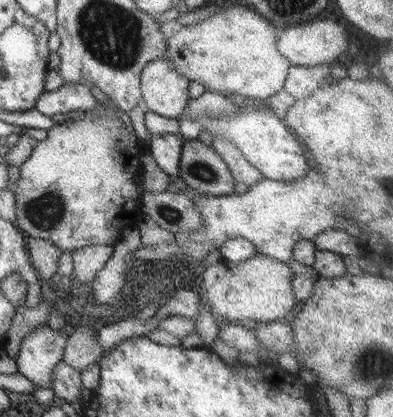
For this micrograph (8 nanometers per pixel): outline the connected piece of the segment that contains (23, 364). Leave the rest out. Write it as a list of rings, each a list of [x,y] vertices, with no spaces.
[[[42,325],[28,332],[20,344],[17,357],[18,372],[36,387],[50,389],[52,373],[64,358],[66,338],[60,330]]]

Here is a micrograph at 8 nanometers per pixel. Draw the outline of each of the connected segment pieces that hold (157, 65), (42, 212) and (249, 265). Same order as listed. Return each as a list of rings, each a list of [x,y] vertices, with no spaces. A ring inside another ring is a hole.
[[[154,59],[142,69],[141,95],[150,112],[176,119],[190,100],[188,83],[170,59]]]
[[[98,103],[93,109],[88,109],[86,112],[73,116],[72,120],[63,125],[50,128],[47,132],[48,136],[38,141],[29,159],[20,167],[21,175],[20,179],[18,179],[18,187],[14,192],[16,197],[16,226],[24,232],[24,235],[47,240],[62,249],[63,252],[73,253],[79,248],[94,245],[115,246],[125,230],[138,226],[139,222],[144,218],[144,214],[141,212],[139,196],[139,184],[143,182],[144,177],[139,140],[134,134],[130,134],[130,130],[126,128],[124,122],[117,117],[114,107],[102,103]]]
[[[260,253],[239,263],[224,259],[208,266],[202,274],[200,298],[224,324],[240,324],[243,320],[283,322],[299,303],[293,293],[294,275],[288,263]]]

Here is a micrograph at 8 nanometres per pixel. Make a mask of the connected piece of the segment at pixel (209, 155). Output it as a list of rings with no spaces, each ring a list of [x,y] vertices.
[[[197,140],[183,143],[178,175],[188,188],[215,197],[231,195],[237,184],[216,149]]]

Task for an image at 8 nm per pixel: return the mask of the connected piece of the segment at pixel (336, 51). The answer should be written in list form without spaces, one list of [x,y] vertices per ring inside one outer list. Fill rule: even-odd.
[[[322,20],[306,24],[306,28],[286,30],[278,48],[292,65],[312,68],[342,56],[348,50],[348,34],[340,24]]]

